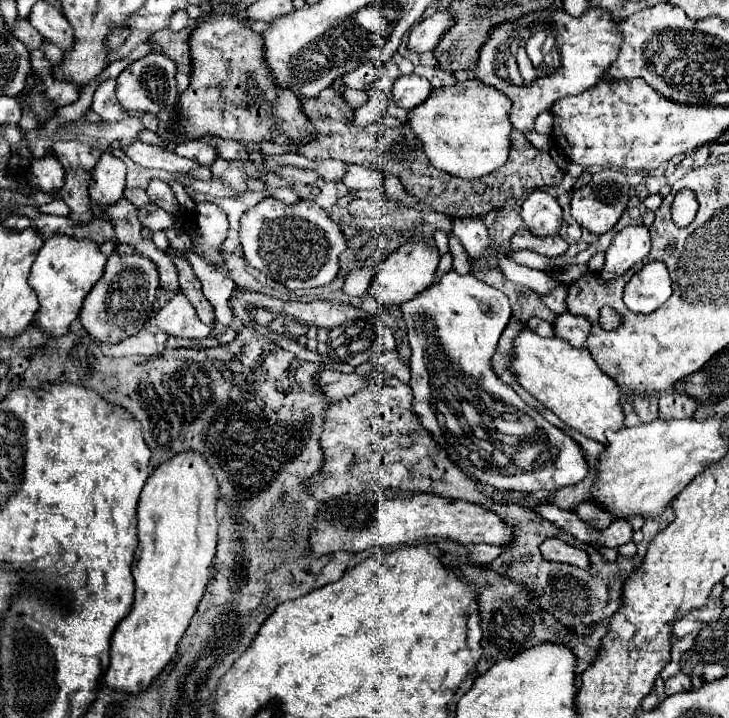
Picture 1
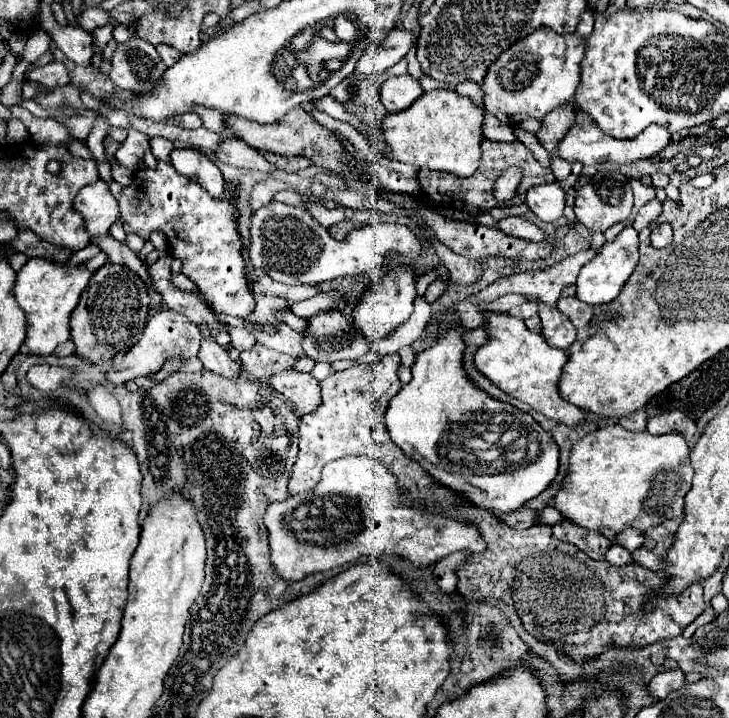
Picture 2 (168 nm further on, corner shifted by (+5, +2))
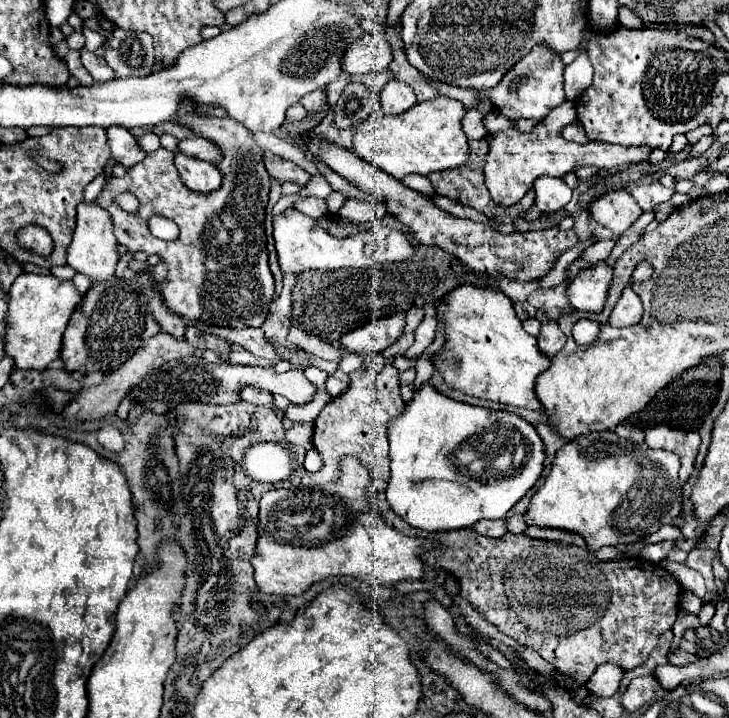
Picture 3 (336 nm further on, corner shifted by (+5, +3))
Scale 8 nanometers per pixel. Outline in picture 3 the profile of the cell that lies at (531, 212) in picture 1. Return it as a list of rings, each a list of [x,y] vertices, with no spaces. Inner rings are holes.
[[[542,176],[540,180],[536,180],[534,192],[536,192],[536,206],[542,212],[558,212],[572,198],[572,190],[566,186],[562,178],[550,178],[550,176]]]

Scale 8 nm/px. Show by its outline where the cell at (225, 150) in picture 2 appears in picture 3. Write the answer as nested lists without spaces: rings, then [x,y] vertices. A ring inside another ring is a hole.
[[[202,136],[182,140],[180,152],[186,152],[188,156],[194,156],[198,160],[206,160],[206,162],[212,162],[212,164],[220,162],[220,148],[216,148],[216,144],[212,144],[210,140],[204,140]]]

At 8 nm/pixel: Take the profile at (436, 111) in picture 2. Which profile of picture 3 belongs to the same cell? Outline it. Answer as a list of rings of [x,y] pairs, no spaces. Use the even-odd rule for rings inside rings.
[[[448,96],[420,102],[400,116],[380,116],[380,112],[374,112],[354,128],[354,152],[398,180],[412,172],[426,176],[428,172],[460,168],[468,162],[468,138],[462,130],[466,112],[460,100]]]

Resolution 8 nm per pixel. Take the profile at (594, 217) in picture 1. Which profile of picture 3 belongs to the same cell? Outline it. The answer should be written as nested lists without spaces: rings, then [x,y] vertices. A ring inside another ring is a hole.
[[[612,190],[588,204],[588,214],[598,224],[622,234],[642,214],[636,200],[626,190]]]

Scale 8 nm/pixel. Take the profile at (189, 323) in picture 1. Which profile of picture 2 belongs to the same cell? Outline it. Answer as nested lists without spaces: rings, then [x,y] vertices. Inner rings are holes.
[[[162,309],[162,311],[154,313],[148,319],[148,325],[146,325],[140,341],[124,355],[120,365],[112,367],[106,373],[106,379],[112,385],[124,385],[124,383],[134,381],[138,377],[158,373],[168,359],[186,361],[190,357],[196,357],[198,351],[200,351],[200,343],[202,343],[202,333],[200,333],[200,329],[196,325],[192,325],[186,317],[180,317],[180,313],[172,313],[170,309]]]

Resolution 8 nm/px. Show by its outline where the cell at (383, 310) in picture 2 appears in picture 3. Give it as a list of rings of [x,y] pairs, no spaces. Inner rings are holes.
[[[396,312],[348,332],[340,340],[340,344],[348,352],[376,354],[386,350],[394,340],[398,340],[404,332],[404,326],[406,326],[406,312]]]

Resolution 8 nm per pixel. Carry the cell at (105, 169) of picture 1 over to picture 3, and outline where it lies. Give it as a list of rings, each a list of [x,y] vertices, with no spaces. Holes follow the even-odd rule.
[[[82,200],[76,210],[78,210],[78,222],[76,222],[74,240],[68,248],[68,264],[76,272],[82,272],[82,274],[90,276],[92,282],[104,282],[106,278],[110,278],[114,274],[116,262],[120,258],[112,218],[96,202],[84,202]]]

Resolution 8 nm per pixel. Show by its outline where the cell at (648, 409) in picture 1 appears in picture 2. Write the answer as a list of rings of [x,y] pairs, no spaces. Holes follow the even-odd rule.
[[[640,409],[640,411],[636,411],[636,413],[628,415],[628,417],[622,417],[618,421],[618,425],[626,427],[628,431],[644,431],[646,429],[646,421],[648,421],[648,417],[646,417],[644,409]]]

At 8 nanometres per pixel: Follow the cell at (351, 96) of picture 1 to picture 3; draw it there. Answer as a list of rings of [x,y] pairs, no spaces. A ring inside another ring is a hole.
[[[314,90],[314,92],[306,94],[306,96],[300,100],[300,104],[302,104],[308,112],[316,112],[316,110],[324,108],[324,104],[326,104],[326,92],[324,92],[324,90]]]

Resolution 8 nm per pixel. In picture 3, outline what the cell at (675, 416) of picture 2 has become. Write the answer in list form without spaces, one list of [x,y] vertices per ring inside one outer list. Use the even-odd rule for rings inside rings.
[[[658,424],[652,428],[646,428],[646,444],[650,448],[670,450],[680,456],[680,462],[682,462],[680,480],[684,484],[694,468],[694,458],[700,446],[700,434],[694,430],[676,430],[668,424]]]

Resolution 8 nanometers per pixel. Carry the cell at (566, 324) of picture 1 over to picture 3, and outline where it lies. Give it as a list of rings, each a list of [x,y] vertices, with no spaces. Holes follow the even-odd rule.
[[[538,312],[536,318],[540,320],[540,334],[538,334],[538,348],[546,356],[554,356],[564,348],[566,336],[560,330],[556,320],[550,320],[544,312]]]

